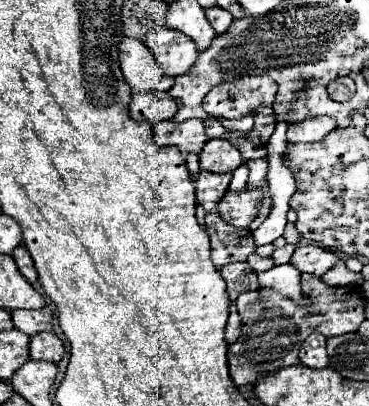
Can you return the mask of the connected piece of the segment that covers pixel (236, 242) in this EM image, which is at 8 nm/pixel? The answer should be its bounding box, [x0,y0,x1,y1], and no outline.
[205,211,255,267]

